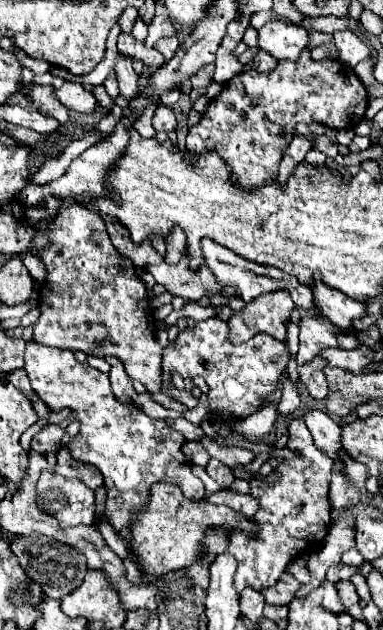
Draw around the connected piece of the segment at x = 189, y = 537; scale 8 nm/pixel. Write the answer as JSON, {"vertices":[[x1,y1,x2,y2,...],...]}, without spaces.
{"vertices":[[155,483,149,489,151,499,145,511,137,513,137,517,131,521,131,547,135,549,137,563,147,575,161,575,175,569,183,569,197,557,197,541,201,541,201,533,209,529,209,525,221,525,229,523,233,529,245,529,247,533,253,533,253,525,249,525,247,517,237,517,233,509,211,505,207,501,191,501,187,499,177,485,169,483]]}

